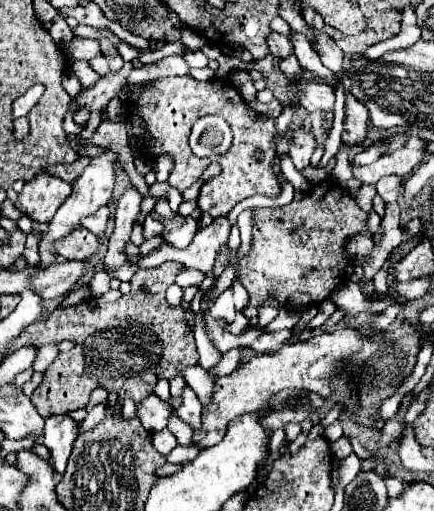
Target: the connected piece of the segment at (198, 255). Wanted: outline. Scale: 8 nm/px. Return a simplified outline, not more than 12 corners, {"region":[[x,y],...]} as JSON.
{"region":[[227,217],[197,231],[189,247],[161,245],[141,257],[139,267],[177,261],[213,275],[215,259],[227,245]]}

